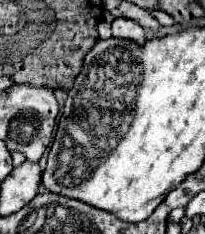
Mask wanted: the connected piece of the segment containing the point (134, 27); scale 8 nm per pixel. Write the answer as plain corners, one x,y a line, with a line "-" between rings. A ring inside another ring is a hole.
114,18
112,22
112,36
118,36
118,38
130,38
130,40
136,40
136,42
144,42
146,38
146,32
142,26
138,26
134,20
128,20
128,18

